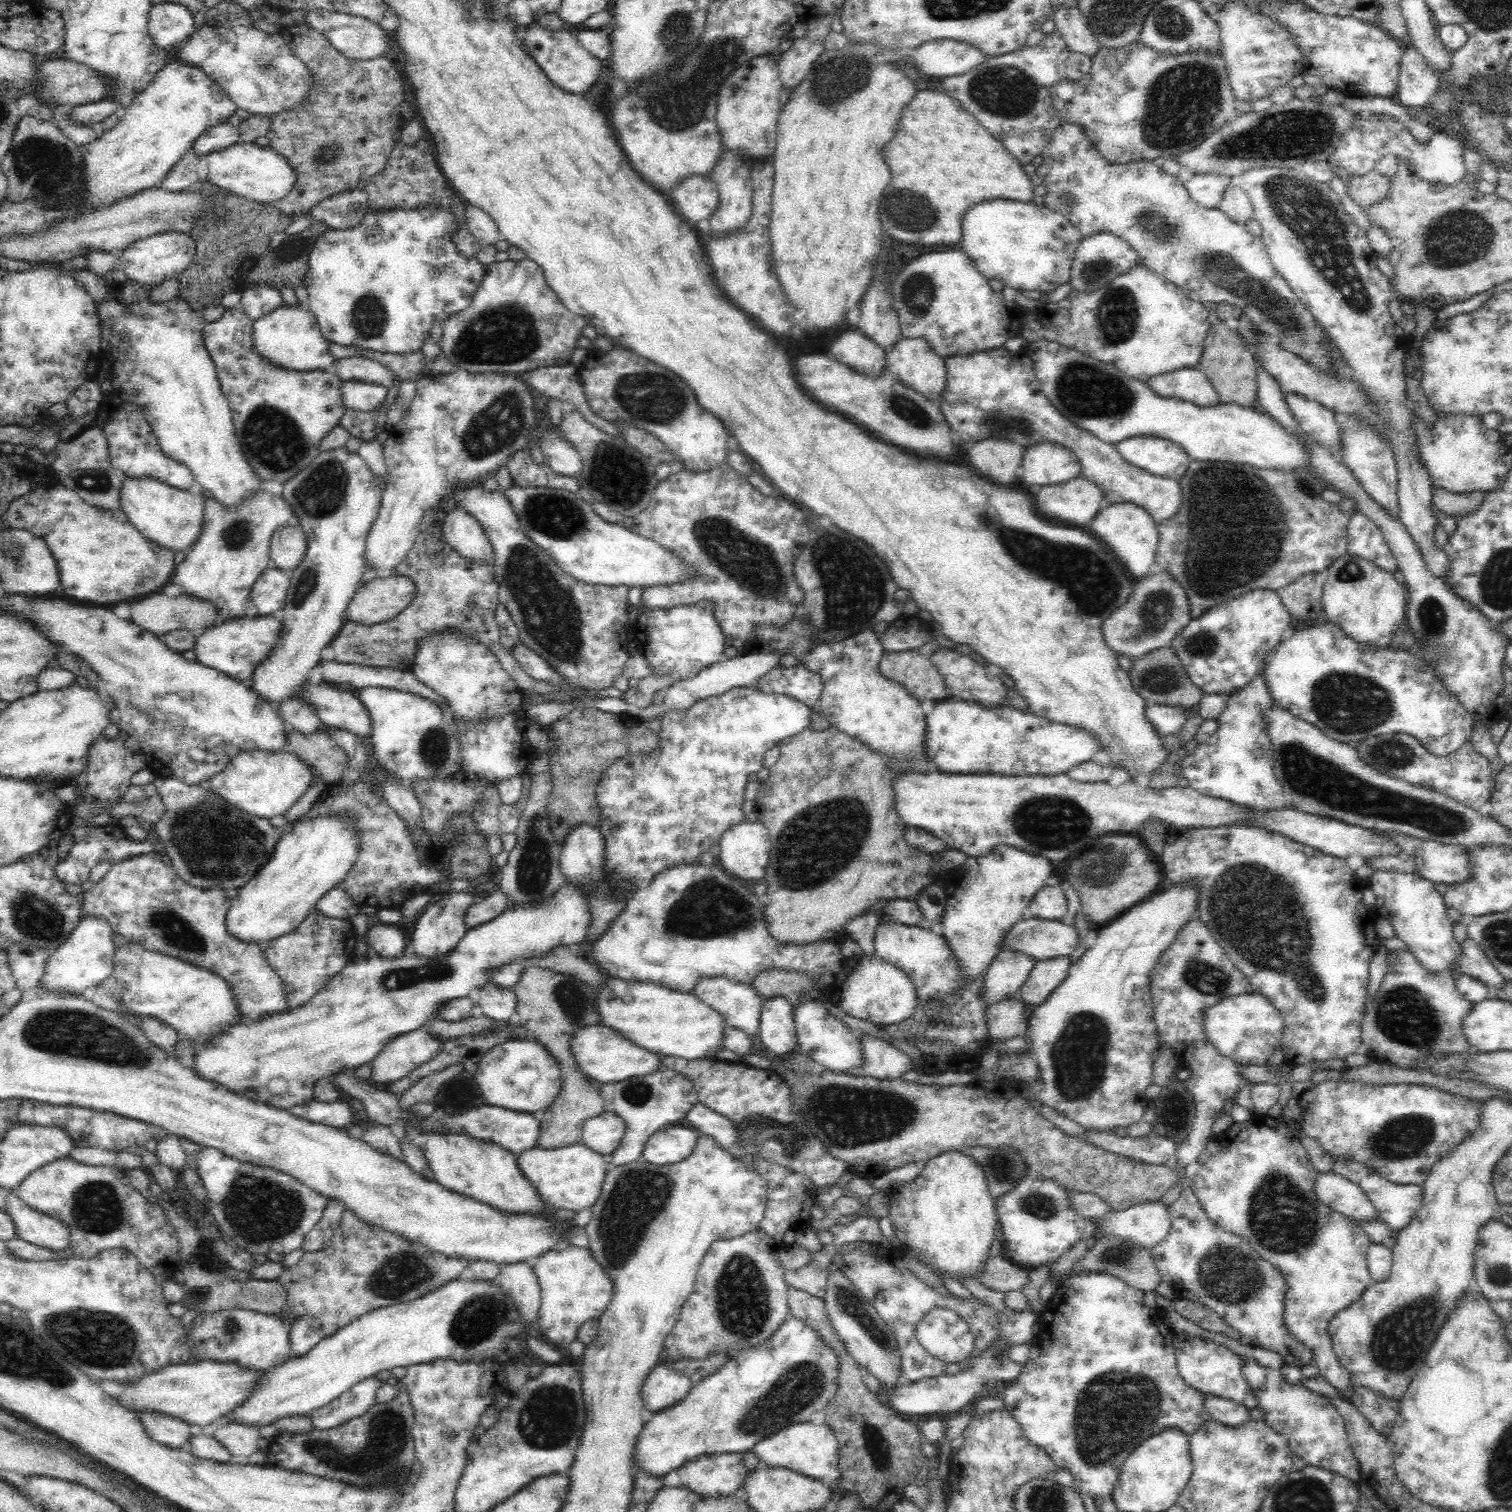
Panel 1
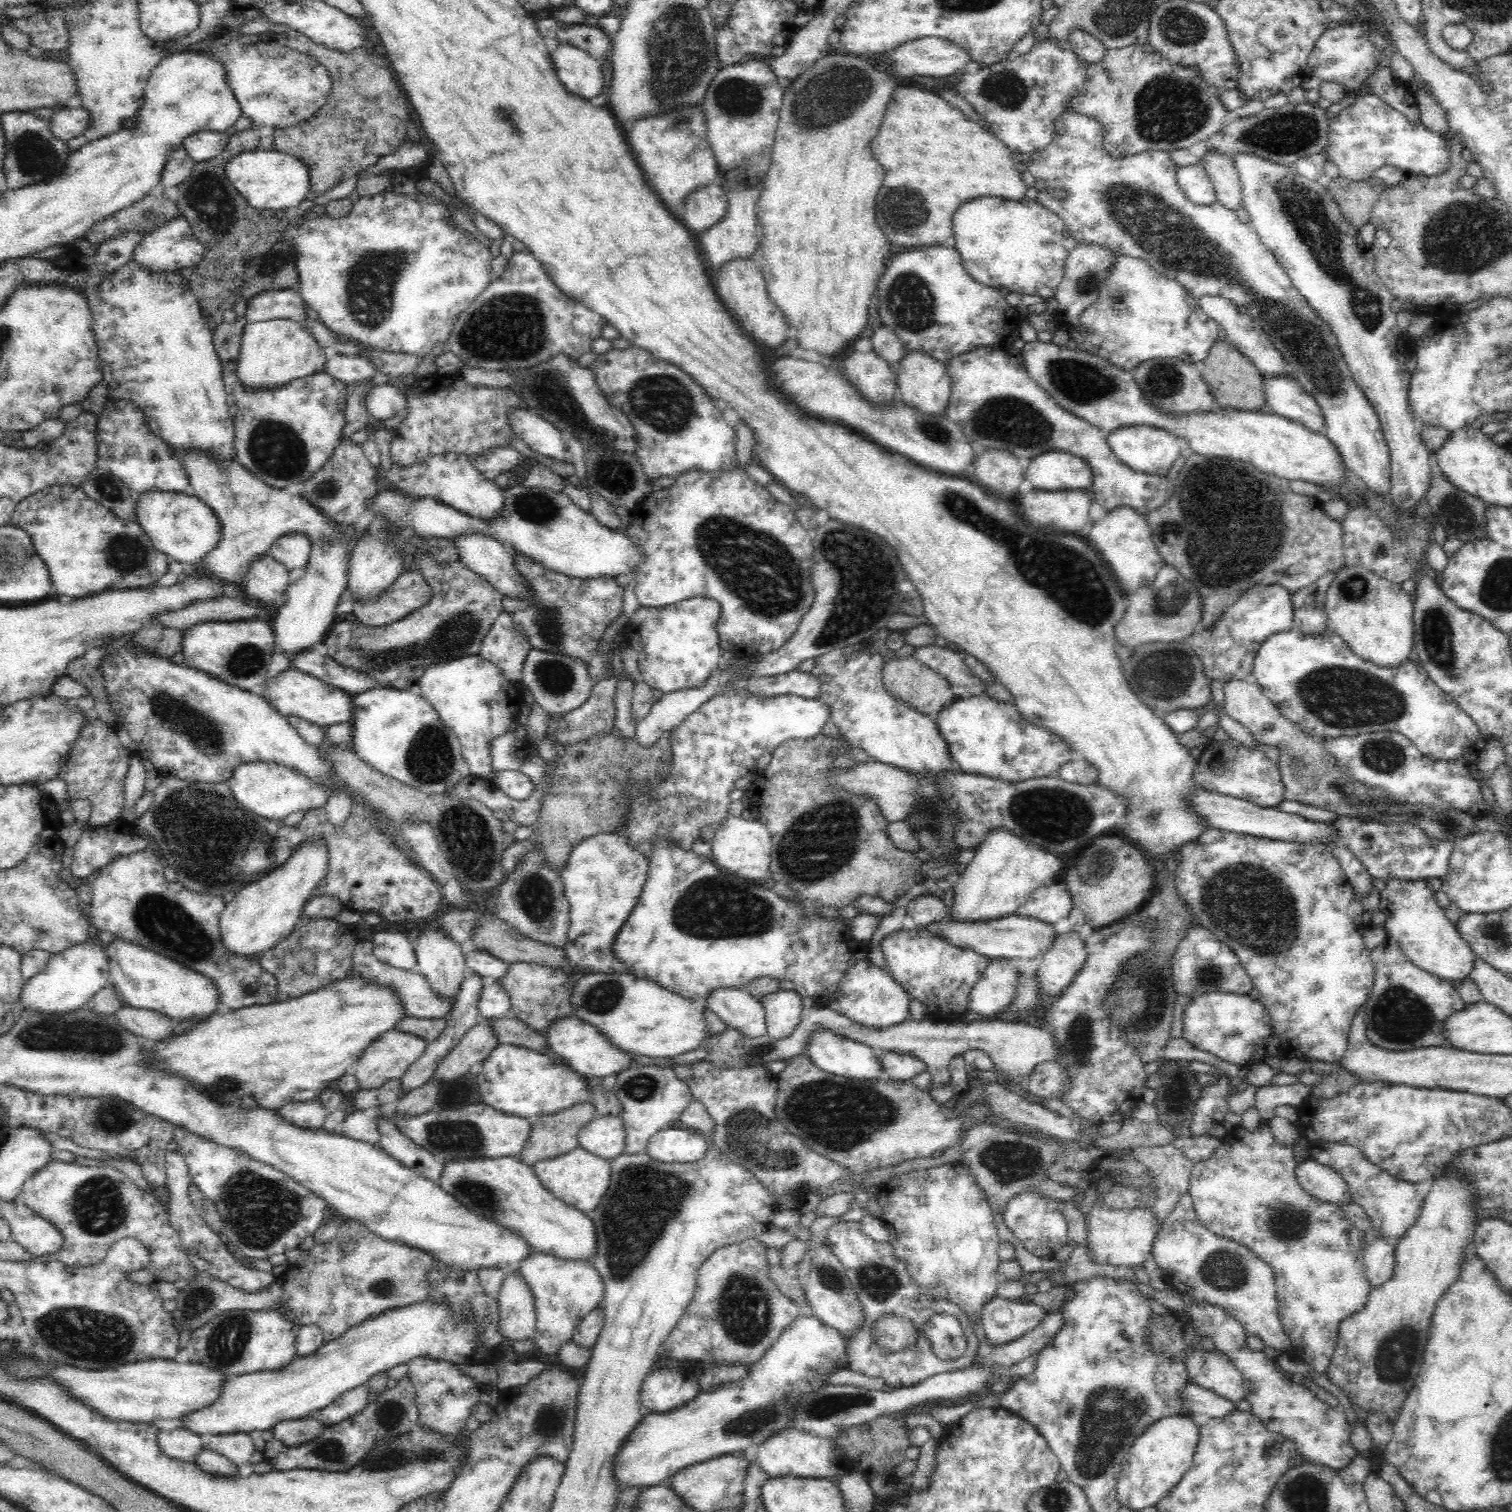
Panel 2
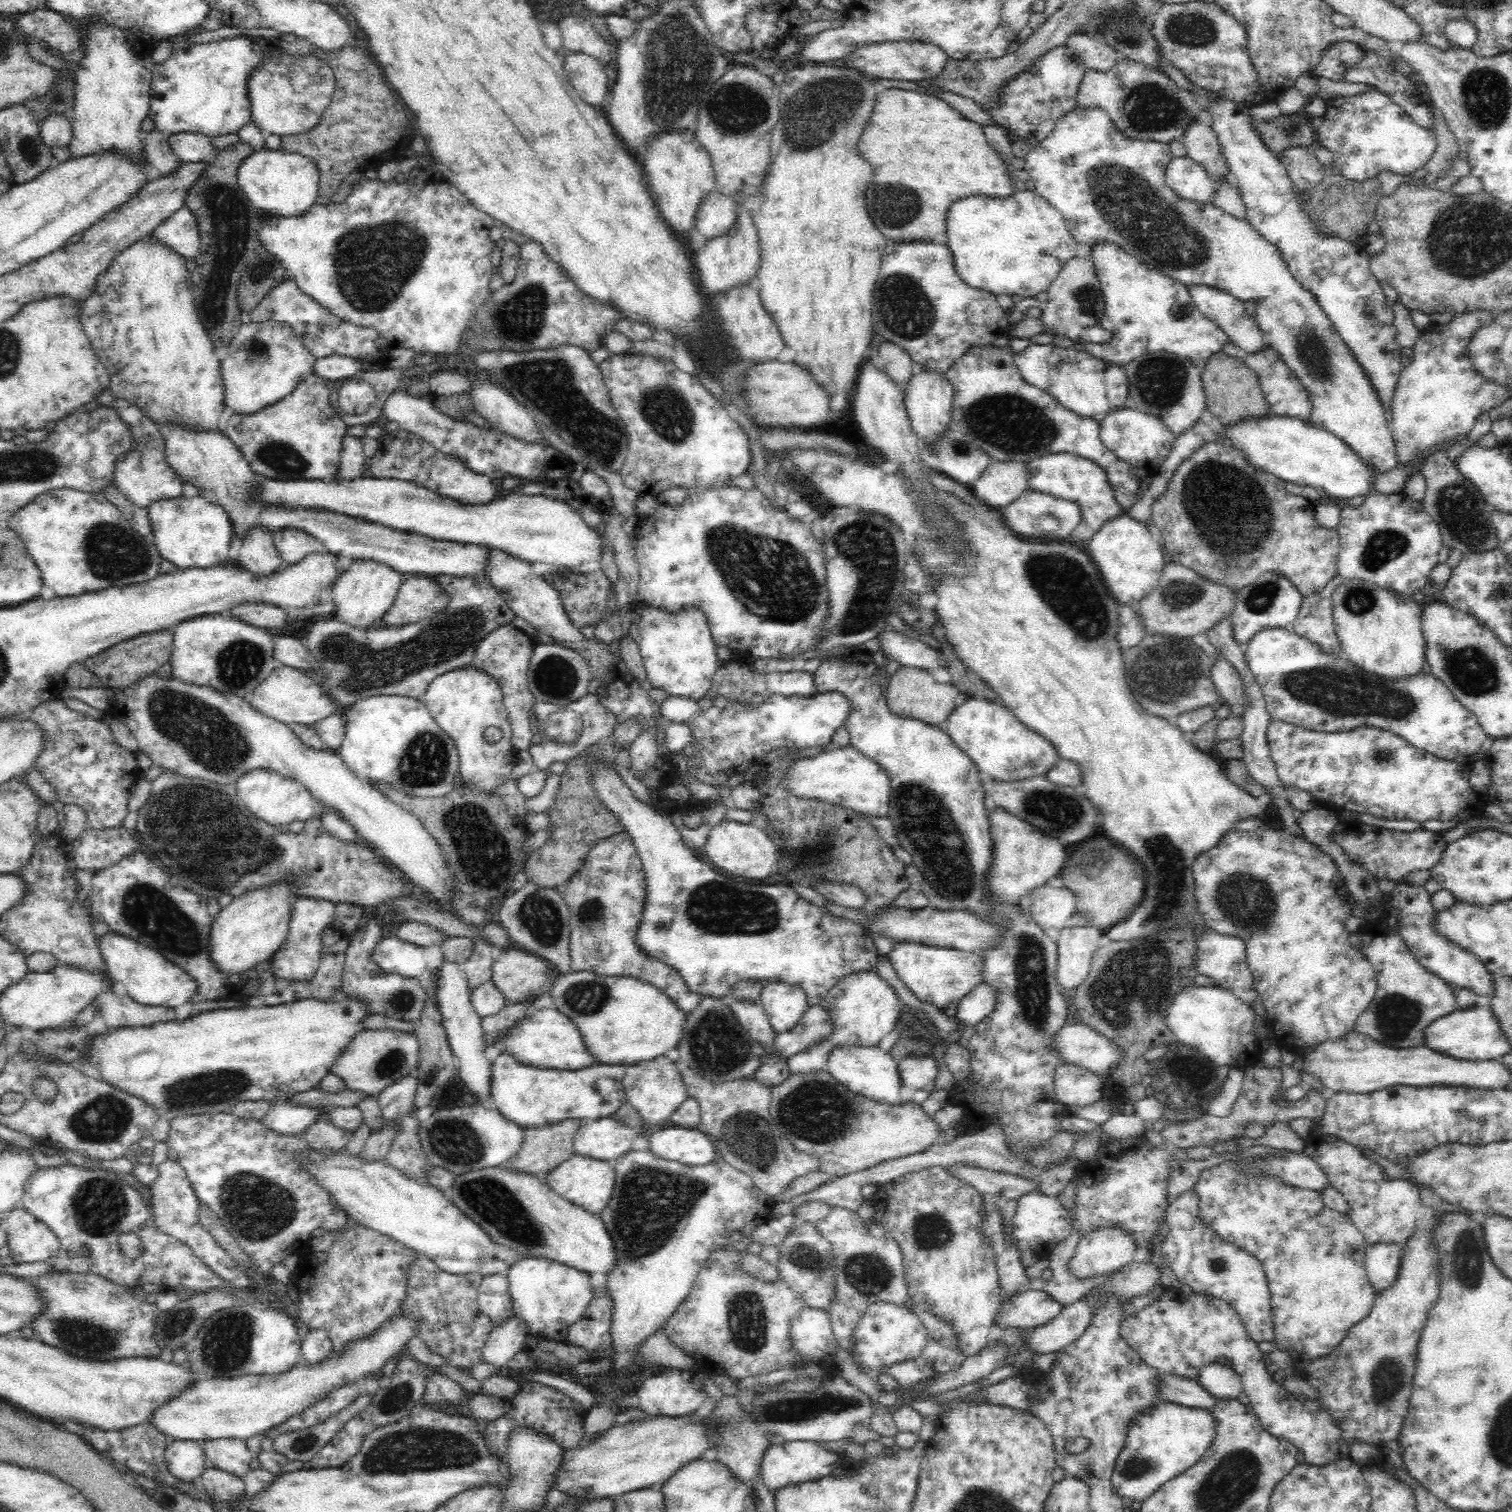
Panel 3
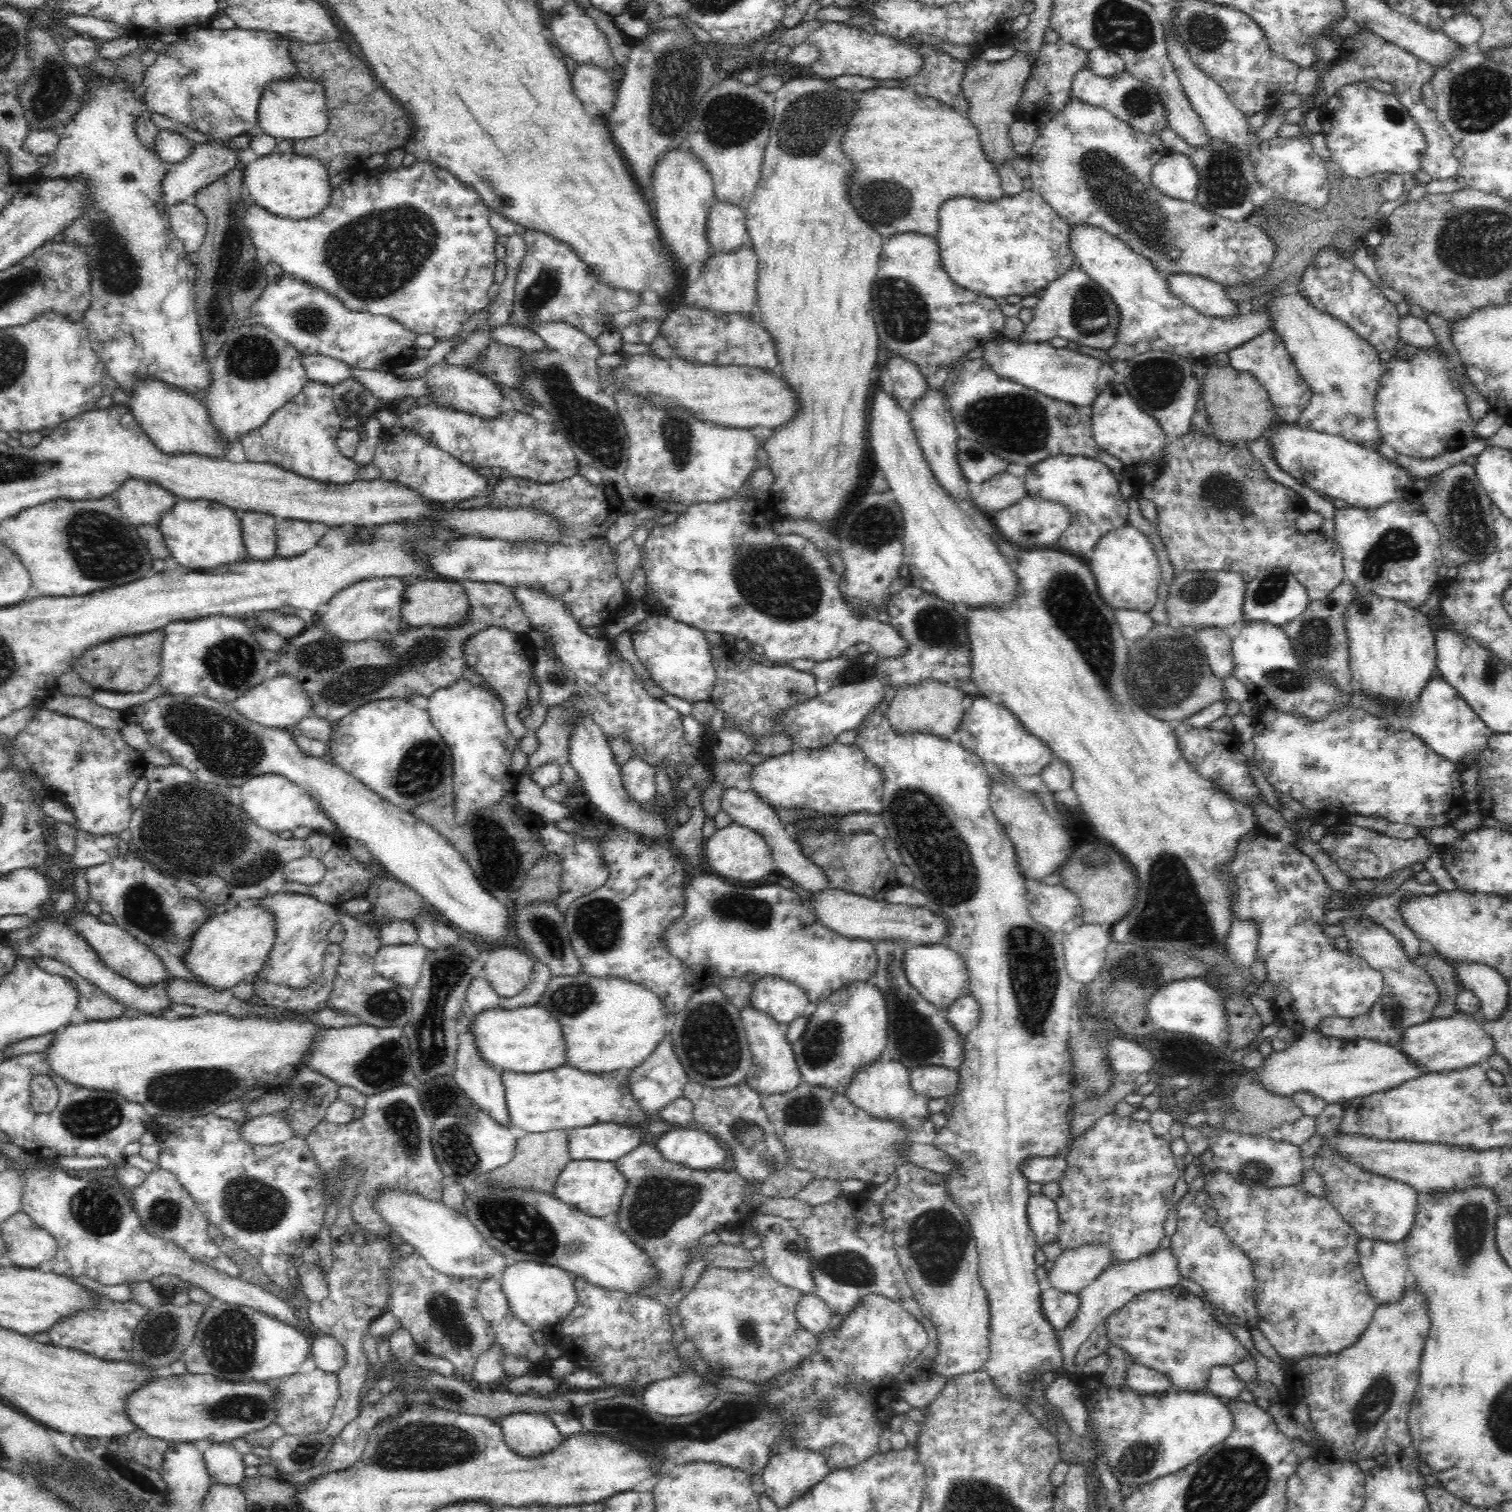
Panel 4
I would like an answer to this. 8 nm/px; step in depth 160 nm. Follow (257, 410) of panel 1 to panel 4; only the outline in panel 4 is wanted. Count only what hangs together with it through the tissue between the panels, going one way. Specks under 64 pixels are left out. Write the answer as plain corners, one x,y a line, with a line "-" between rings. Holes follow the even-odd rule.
309,380
302,392
276,410
266,424
240,440
247,460
270,463
322,484
347,485
356,481
361,465
353,457
346,458
336,445
341,426
340,419
335,418
332,391
333,386

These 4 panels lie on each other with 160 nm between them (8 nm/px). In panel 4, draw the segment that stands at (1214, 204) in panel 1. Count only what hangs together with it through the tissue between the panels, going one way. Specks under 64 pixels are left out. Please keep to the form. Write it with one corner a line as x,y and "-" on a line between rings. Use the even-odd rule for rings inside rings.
1169,151
1150,170
1150,182
1164,196
1193,202
1198,188
1198,173
1190,157

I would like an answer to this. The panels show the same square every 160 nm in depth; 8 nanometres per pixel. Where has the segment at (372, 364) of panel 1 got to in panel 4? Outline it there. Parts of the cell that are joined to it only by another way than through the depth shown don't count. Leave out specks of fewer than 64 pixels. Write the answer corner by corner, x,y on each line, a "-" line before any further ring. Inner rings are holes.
302,354
302,367
310,381
336,386
350,377
351,369
342,362
321,354

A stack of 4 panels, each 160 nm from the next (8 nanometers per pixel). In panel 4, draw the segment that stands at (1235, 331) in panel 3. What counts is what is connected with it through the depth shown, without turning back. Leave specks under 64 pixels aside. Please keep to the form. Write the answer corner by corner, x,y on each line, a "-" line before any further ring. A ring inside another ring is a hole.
1188,272
1165,276
1172,296
1203,316
1226,319
1240,310
1226,294
1224,286
1212,279

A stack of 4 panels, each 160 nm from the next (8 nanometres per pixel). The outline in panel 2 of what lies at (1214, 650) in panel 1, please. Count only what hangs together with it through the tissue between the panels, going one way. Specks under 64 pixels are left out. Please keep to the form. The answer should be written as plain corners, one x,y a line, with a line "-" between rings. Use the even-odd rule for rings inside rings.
1260,582
1248,588
1232,606
1229,606
1210,631
1202,629
1189,637
1187,641
1199,655
1207,677
1222,682
1232,678
1251,679
1253,660
1264,638
1292,628
1292,595
1284,586

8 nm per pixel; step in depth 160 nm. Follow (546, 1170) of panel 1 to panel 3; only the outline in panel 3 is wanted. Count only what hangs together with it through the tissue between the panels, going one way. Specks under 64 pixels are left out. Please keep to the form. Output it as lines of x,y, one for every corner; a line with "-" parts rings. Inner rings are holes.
575,1154
548,1173
546,1182
562,1198
587,1210
590,1214
600,1216
600,1212
607,1207
615,1189
615,1168
611,1161
596,1160

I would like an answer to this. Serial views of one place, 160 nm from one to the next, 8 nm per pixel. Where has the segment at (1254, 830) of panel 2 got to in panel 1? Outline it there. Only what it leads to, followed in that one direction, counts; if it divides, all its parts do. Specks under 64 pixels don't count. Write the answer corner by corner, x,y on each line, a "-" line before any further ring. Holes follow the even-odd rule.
914,770
896,773
891,781
893,800
898,817
904,825
924,829
945,843
947,849
953,849
968,857
980,857
999,845
1014,846
1030,855
1039,855
1048,859
1054,869
1052,876
1046,880
1047,885
1056,885
1066,880
1066,870
1072,860
1086,854
1090,848
1104,848
1104,838
1117,836
1117,830
1130,832
1139,823
1149,819
1158,819
1172,825
1172,829
1183,828
1218,828
1228,826
1248,826
1266,829
1283,834
1293,842
1310,846
1322,851
1325,856
1334,855
1346,859
1359,856
1364,859
1381,855
1399,854
1399,848
1386,835
1376,835
1360,826
1320,817
1286,808
1272,811
1248,809
1220,798
1208,797
1198,793
1190,786
1185,788
1168,788
1166,790
1142,789
1136,781
1129,781
1121,786
1110,786
1107,782
1075,782
1066,773
1046,777
1008,777
1001,774
952,774
941,771
916,772

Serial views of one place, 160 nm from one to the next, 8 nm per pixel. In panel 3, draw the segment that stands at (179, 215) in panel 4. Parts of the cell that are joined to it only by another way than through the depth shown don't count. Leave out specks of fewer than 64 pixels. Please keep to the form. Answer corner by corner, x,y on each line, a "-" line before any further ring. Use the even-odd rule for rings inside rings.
186,206
168,215
151,232
158,242
163,242
185,258
195,257
201,248
199,226
195,214

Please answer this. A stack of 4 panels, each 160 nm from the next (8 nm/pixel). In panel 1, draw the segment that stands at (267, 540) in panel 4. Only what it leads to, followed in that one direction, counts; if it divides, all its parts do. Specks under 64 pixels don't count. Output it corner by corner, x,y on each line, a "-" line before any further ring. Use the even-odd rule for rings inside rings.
278,567
267,568
252,584
249,598
258,607
260,616
270,615
284,608
290,573

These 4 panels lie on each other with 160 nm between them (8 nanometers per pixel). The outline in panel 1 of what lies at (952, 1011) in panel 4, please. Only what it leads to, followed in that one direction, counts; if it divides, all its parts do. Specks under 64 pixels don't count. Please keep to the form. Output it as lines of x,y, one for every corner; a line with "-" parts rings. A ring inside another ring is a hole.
1001,950
985,970
980,999
989,1007
1001,1000
1017,997
1034,964
1034,959
1026,954

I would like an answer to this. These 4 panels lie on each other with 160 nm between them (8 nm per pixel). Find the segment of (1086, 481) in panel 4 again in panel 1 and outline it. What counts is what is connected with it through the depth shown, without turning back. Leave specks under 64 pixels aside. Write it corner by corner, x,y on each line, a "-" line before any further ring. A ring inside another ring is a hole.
1042,442
1024,450
1019,482
1032,486
1059,485
1081,474
1081,464
1072,451
1052,442

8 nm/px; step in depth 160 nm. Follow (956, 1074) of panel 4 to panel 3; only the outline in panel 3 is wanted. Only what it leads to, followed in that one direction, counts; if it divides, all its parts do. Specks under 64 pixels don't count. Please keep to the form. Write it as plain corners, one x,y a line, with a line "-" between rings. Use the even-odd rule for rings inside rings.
908,1056
899,1063
899,1073
904,1085
912,1090
929,1090
938,1076
939,1064
933,1058

